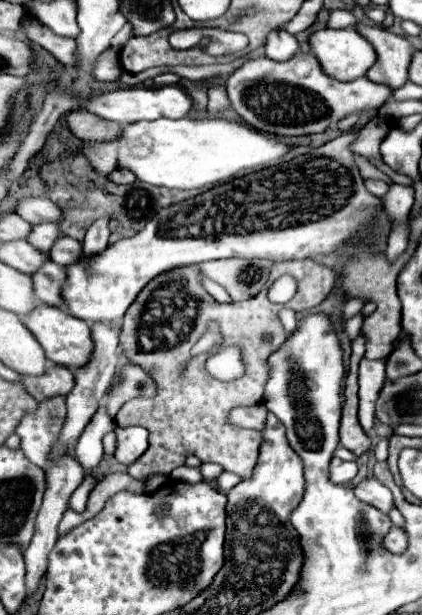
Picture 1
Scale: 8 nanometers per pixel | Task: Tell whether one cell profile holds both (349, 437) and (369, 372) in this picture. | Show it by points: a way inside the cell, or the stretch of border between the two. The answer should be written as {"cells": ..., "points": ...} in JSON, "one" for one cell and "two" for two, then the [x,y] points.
{"cells":"two","points":[[359,366],[359,407],[357,412],[357,420],[360,422],[361,430],[367,432]]}

